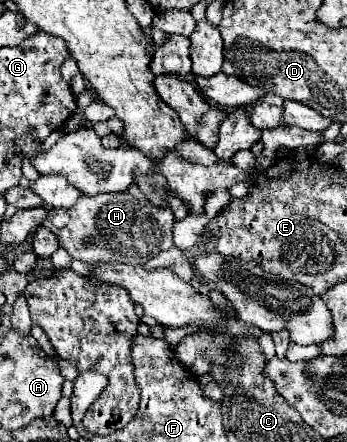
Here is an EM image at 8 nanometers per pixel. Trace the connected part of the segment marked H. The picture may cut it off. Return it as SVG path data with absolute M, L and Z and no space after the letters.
M102 193L94 197L82 195L74 209L52 209L42 225L58 237L60 247L74 259L90 265L106 261L144 265L150 257L174 245L174 223L172 209L150 205L150 201L140 201L130 193Z

